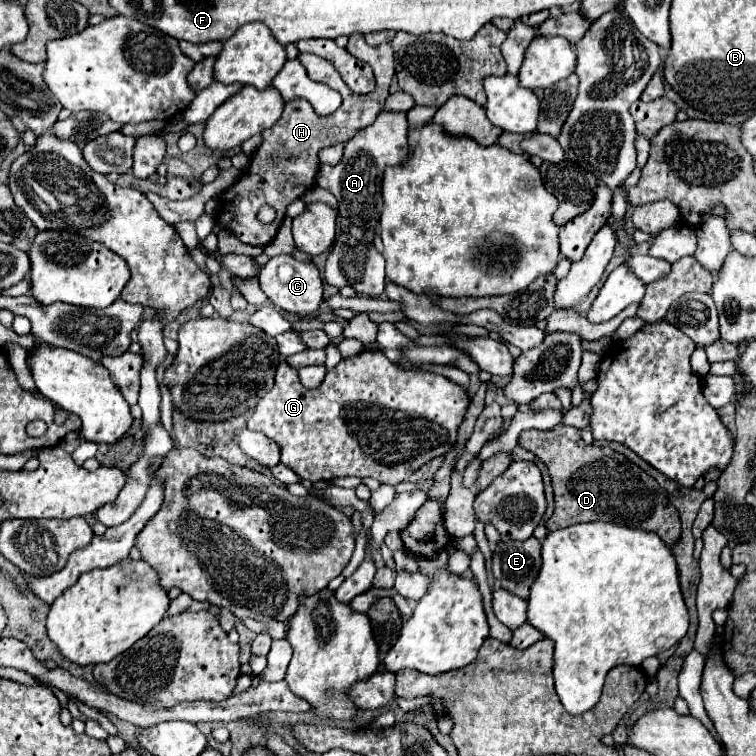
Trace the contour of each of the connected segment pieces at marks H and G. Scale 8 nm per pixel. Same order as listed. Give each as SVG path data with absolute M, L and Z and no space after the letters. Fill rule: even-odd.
M355 33L349 37L347 51L353 57L367 61L373 67L373 73L377 77L377 89L373 89L371 93L365 93L365 95L357 95L343 83L339 71L329 61L325 61L317 55L299 55L297 57L301 61L301 65L307 69L309 77L313 81L323 81L331 89L339 91L343 95L343 103L335 113L321 117L315 113L315 109L311 107L309 101L291 101L285 105L279 121L271 129L263 131L263 143L251 155L251 165L241 173L239 181L217 199L219 201L217 219L219 219L221 227L233 231L243 243L249 243L255 247L265 247L267 243L271 243L285 217L287 205L291 201L299 199L307 189L311 189L315 185L315 175L319 169L317 153L323 147L349 141L359 129L371 125L375 121L375 117L383 111L383 103L389 95L389 85L395 75L393 47L389 43L371 47L365 43L365 37L361 33ZM263 205L269 205L275 209L277 217L273 219L273 223L265 225L257 219L257 213Z
M365 349L365 351L361 351L355 357L341 359L331 371L327 371L323 383L317 389L309 389L309 391L299 383L297 371L293 367L289 367L285 361L281 361L279 367L277 367L277 377L275 377L273 389L259 401L259 405L255 407L253 415L247 421L247 427L253 429L253 431L261 431L271 441L275 441L279 445L279 449L281 449L281 463L287 465L287 467L291 467L291 469L295 469L295 473L299 473L301 479L307 479L311 483L331 481L331 479L337 479L337 477L353 475L353 477L373 477L379 483L395 485L399 481L407 481L409 475L413 471L417 471L423 463L431 461L437 455L447 455L453 449L453 445L457 441L457 429L459 429L459 425L461 425L461 421L465 417L467 407L469 407L469 395L467 395L467 391L461 385L449 381L447 377L437 375L437 373L429 373L429 371L403 371L403 369L397 369L381 351L369 351L369 349Z

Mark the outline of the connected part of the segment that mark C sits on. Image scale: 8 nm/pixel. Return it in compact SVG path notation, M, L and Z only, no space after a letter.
M291 255L271 257L259 271L259 283L263 293L273 301L277 309L295 313L299 317L313 317L323 301L323 279L319 269L311 261L297 261Z

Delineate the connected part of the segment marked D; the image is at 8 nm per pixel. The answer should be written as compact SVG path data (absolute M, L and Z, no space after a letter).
M557 425L549 431L523 431L519 435L519 445L535 453L547 465L553 479L555 511L553 517L549 517L549 521L545 523L549 531L563 529L575 523L607 521L637 527L643 531L653 531L669 549L679 543L681 519L669 497L665 505L663 487L639 465L631 463L625 455L613 451L609 445L585 445L579 429L569 425Z

